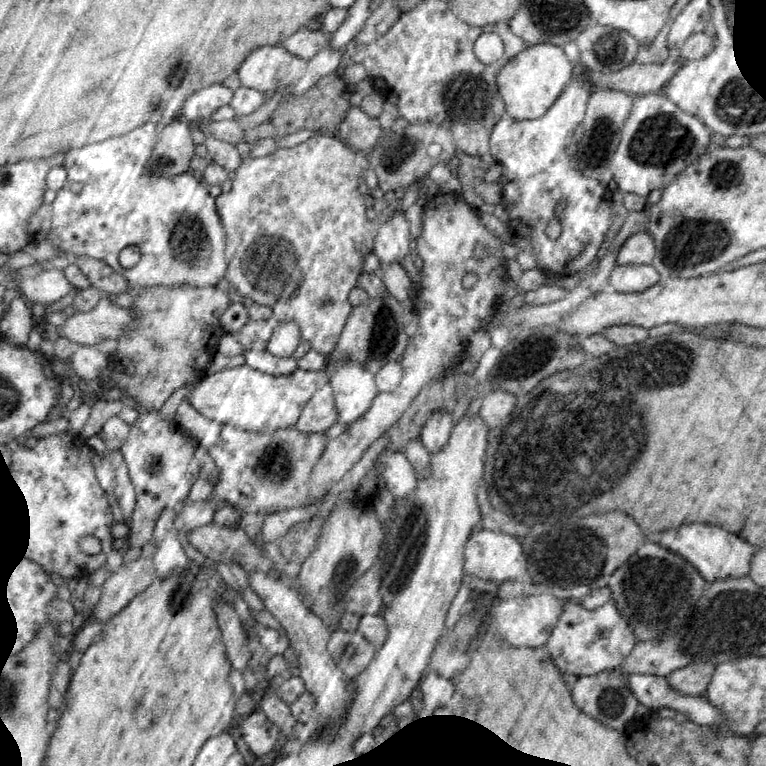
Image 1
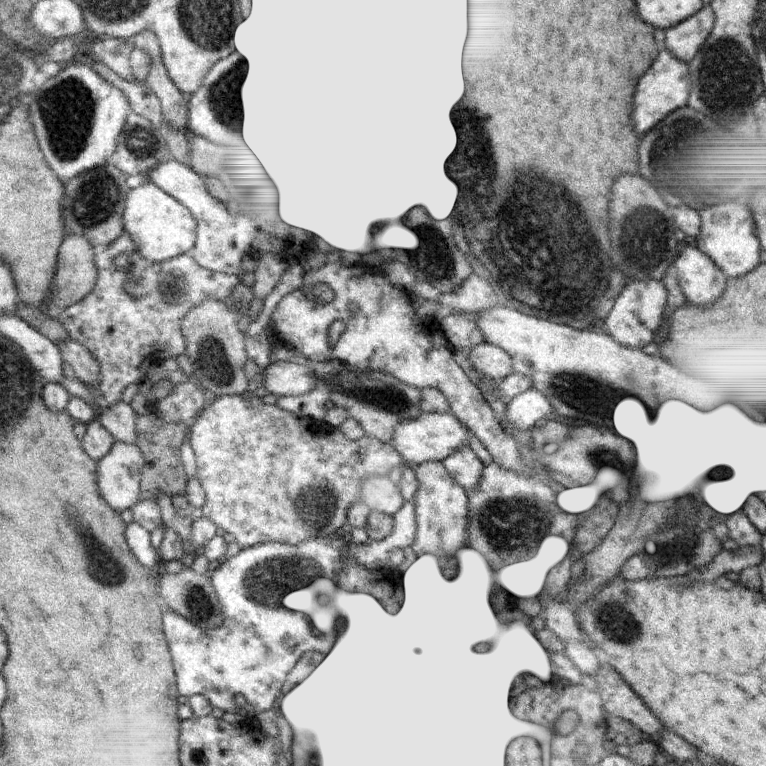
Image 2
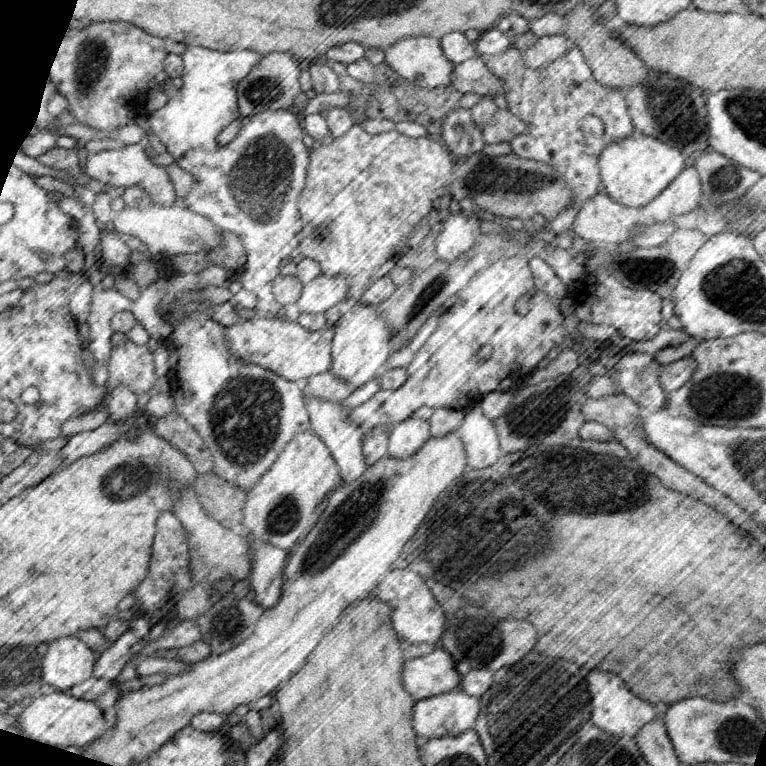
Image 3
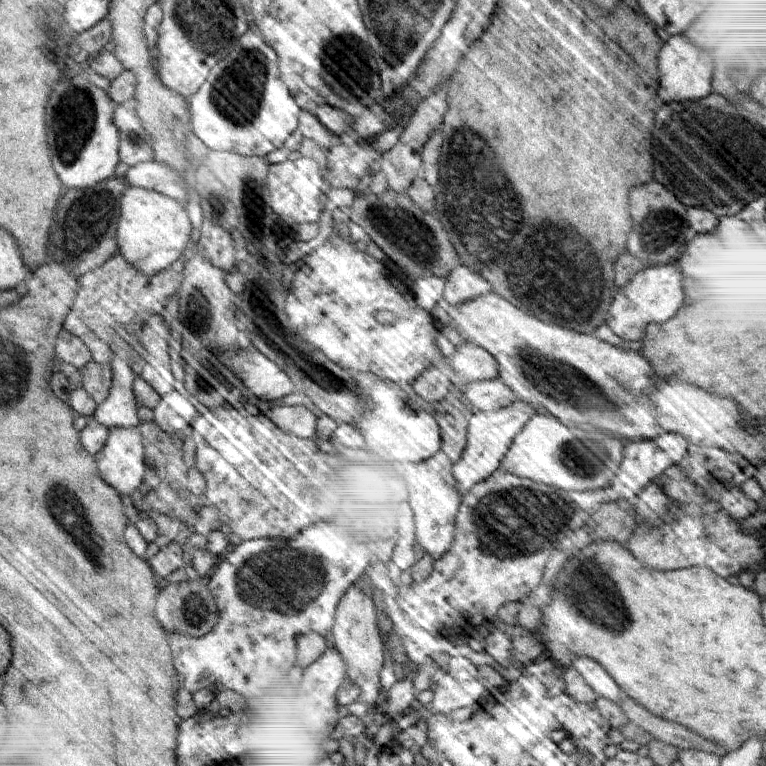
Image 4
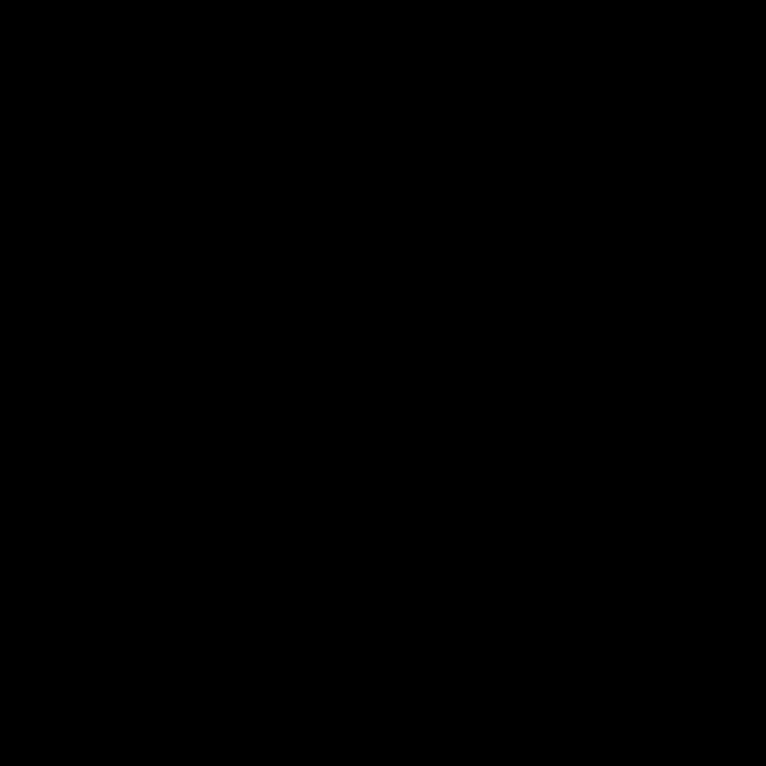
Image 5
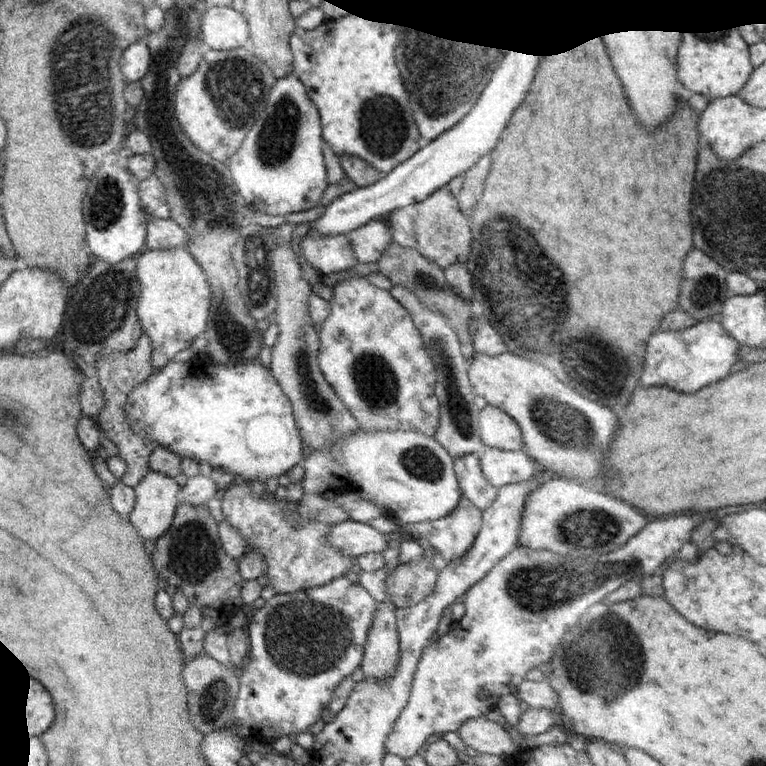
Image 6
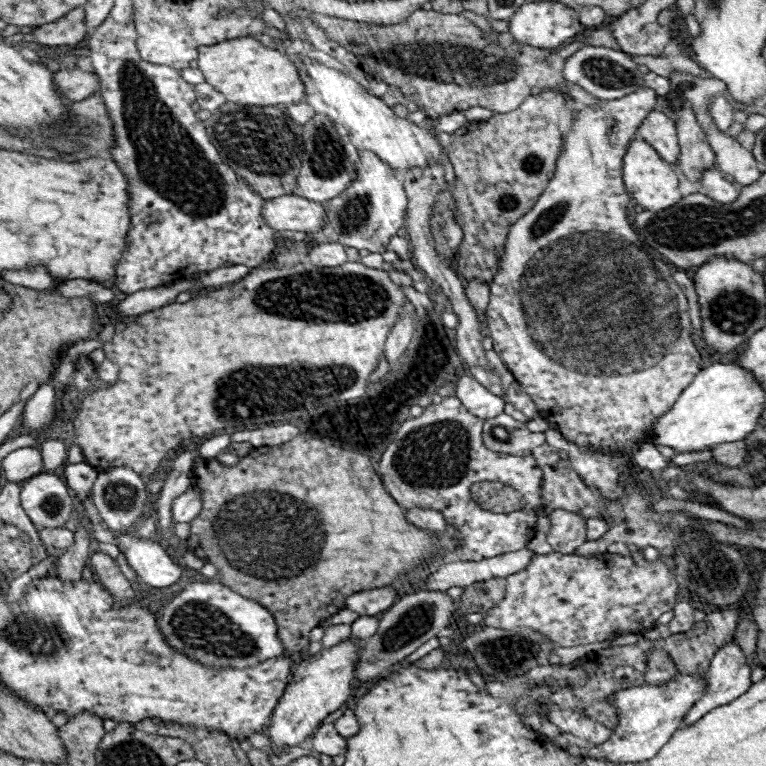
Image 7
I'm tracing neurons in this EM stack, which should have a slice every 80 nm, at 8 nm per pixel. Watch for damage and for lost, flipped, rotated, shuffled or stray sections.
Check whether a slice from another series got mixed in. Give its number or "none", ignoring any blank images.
7

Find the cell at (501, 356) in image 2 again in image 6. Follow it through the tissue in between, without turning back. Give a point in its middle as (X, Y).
(498, 431)

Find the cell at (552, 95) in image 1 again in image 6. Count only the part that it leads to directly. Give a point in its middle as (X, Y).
(175, 308)

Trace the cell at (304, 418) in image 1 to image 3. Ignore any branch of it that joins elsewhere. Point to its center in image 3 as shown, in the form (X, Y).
(326, 386)

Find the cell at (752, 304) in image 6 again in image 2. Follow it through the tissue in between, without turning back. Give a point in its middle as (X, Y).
(702, 282)

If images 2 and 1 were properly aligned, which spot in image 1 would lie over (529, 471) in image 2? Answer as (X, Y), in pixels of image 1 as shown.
(330, 475)

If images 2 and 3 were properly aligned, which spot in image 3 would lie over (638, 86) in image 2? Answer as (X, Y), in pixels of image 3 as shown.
(622, 671)

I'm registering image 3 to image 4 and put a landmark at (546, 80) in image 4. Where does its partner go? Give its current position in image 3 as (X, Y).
(656, 585)

